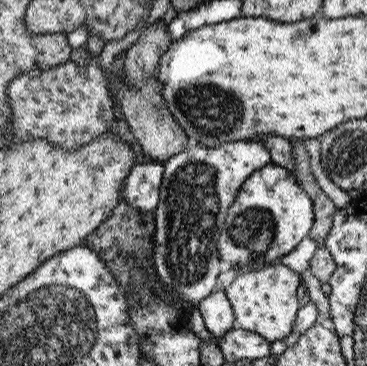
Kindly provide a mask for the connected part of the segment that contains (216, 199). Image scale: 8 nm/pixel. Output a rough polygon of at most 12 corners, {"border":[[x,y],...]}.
{"border":[[261,141],[190,143],[163,163],[153,263],[211,295],[227,210]]}

